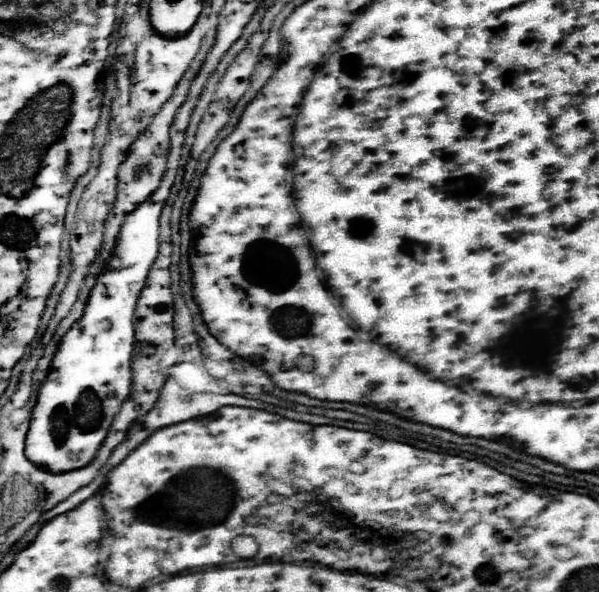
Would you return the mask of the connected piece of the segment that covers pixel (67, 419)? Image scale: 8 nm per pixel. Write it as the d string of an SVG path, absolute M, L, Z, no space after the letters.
M150 197L126 215L114 257L110 259L106 273L98 277L86 303L84 317L64 335L52 359L48 379L38 391L24 453L28 461L50 469L50 473L66 473L86 467L106 439L122 401L130 395L130 365L136 343L134 307L158 255L158 217L162 205L162 201Z

